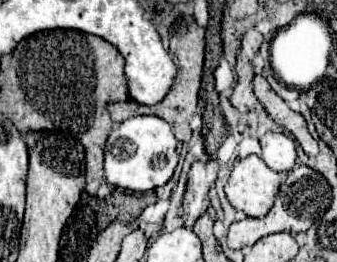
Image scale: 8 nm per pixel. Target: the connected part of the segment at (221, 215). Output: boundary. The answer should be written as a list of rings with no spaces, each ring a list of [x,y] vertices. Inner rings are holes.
[[[215,186],[210,189],[209,197],[211,206],[216,209],[216,220],[213,227],[214,235],[220,245],[221,241],[223,241],[223,237],[225,237],[225,245],[227,245],[226,236],[228,228],[231,223],[241,220],[245,215],[233,208],[227,200],[221,201]],[[223,227],[225,227],[225,233],[223,233]]]

